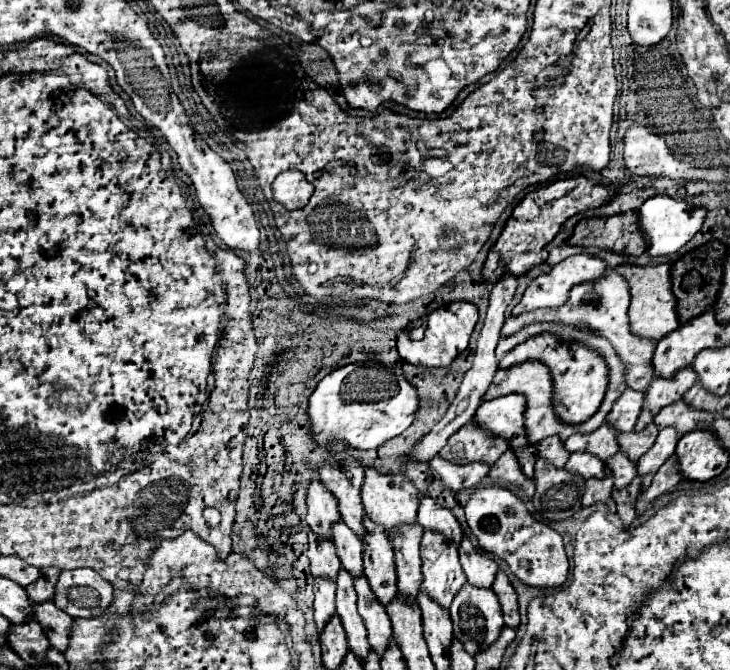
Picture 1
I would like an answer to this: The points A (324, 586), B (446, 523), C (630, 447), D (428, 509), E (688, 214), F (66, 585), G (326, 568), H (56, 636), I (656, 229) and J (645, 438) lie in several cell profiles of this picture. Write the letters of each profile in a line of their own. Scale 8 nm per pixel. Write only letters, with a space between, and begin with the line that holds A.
A
B D
C J
E I
F
G
H

